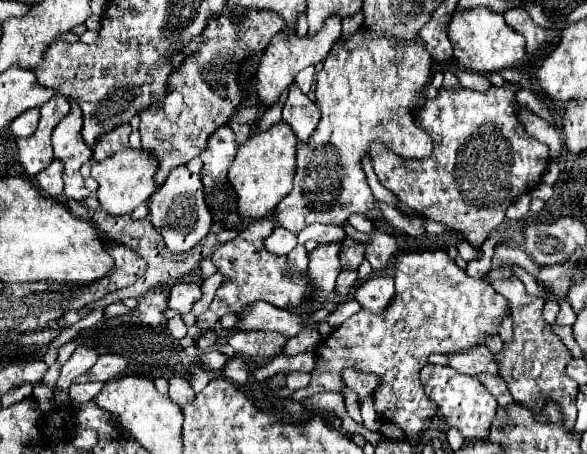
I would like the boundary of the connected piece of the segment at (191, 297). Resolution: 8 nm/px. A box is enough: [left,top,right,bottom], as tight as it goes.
[169,282,201,314]

